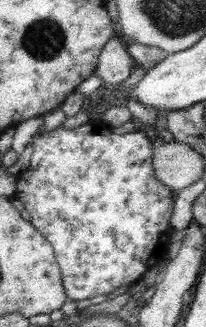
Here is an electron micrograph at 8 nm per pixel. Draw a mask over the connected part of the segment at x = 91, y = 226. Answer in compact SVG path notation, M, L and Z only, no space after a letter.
M81 123L74 130L66 130L65 127L57 127L52 132L41 131L40 134L34 136L31 140L32 158L30 167L23 170L16 176L16 193L17 200L22 201L24 208L30 212L30 222L34 228L38 228L38 232L52 244L54 248L54 256L59 265L61 275L63 276L63 288L68 298L72 300L86 300L94 298L100 294L108 295L115 288L120 286L130 286L142 279L144 274L157 265L158 262L167 259L171 252L171 236L173 229L171 228L170 218L173 214L175 201L172 199L173 190L166 186L162 181L155 178L152 169L152 136L145 128L139 127L140 130L129 132L128 135L122 135L120 132L110 130L106 124L88 124Z

